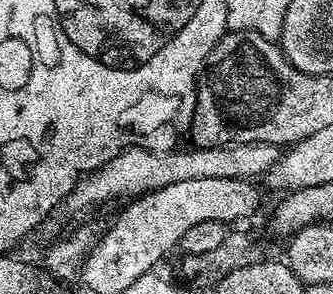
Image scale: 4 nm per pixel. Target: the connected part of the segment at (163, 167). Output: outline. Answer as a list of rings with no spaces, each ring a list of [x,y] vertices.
[[[233,142],[212,148],[183,147],[176,147],[169,152],[155,152],[151,148],[126,148],[124,152],[118,152],[112,160],[105,162],[105,166],[79,179],[65,201],[66,207],[71,207],[75,212],[87,212],[110,200],[126,201],[136,194],[155,192],[173,182],[189,182],[193,178],[261,178],[278,162],[281,155],[280,145],[269,142]]]

